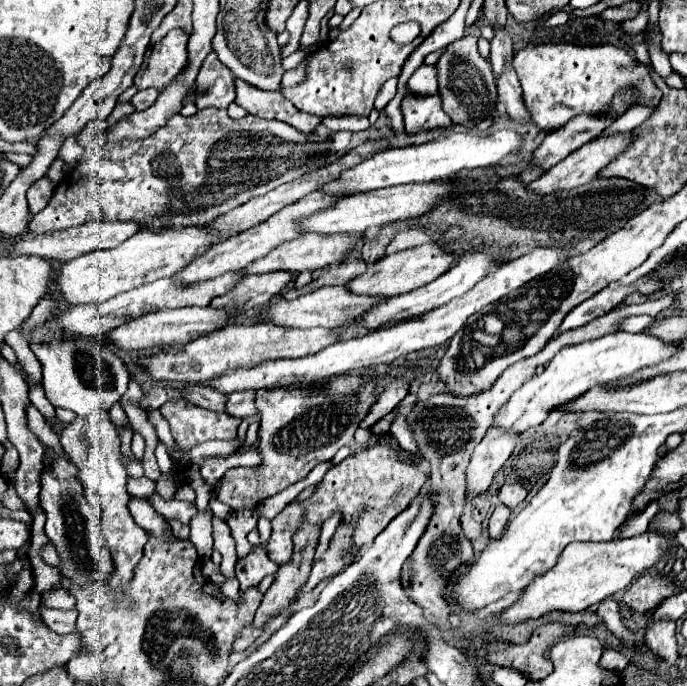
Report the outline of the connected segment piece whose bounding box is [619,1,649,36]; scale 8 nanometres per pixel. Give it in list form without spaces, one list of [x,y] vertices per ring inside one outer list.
[[[642,1],[642,9],[640,13],[632,20],[626,20],[619,24],[619,29],[627,35],[635,35],[642,33],[649,20],[647,9],[649,2]]]

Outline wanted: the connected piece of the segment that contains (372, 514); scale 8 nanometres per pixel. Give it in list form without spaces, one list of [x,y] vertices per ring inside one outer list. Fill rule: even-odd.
[[[377,444],[371,446],[351,458],[345,458],[341,464],[331,468],[325,478],[315,486],[313,494],[305,500],[293,500],[285,506],[281,514],[277,514],[271,524],[271,538],[265,546],[267,556],[277,564],[287,564],[293,560],[293,536],[307,520],[315,526],[321,526],[331,514],[341,512],[341,520],[353,526],[353,546],[351,552],[363,552],[369,548],[373,538],[385,530],[385,524],[393,520],[399,512],[403,512],[413,496],[427,482],[427,474],[421,470],[421,458],[411,452],[403,452],[409,460],[403,460],[399,450],[393,444]]]

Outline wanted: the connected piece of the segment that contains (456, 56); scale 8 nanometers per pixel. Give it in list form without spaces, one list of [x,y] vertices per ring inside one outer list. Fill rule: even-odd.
[[[467,34],[449,46],[445,46],[443,54],[439,56],[437,64],[437,80],[439,80],[439,96],[443,102],[445,114],[453,122],[461,122],[467,126],[475,126],[481,118],[491,118],[495,102],[497,102],[497,88],[495,88],[495,76],[491,68],[487,66],[485,58],[477,50],[477,38]]]

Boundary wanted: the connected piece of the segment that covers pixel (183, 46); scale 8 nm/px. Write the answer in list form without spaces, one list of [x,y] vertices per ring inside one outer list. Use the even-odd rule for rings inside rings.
[[[175,28],[161,42],[149,44],[143,56],[143,66],[133,78],[133,86],[137,90],[163,90],[165,84],[171,82],[187,64],[187,40],[187,32]]]

